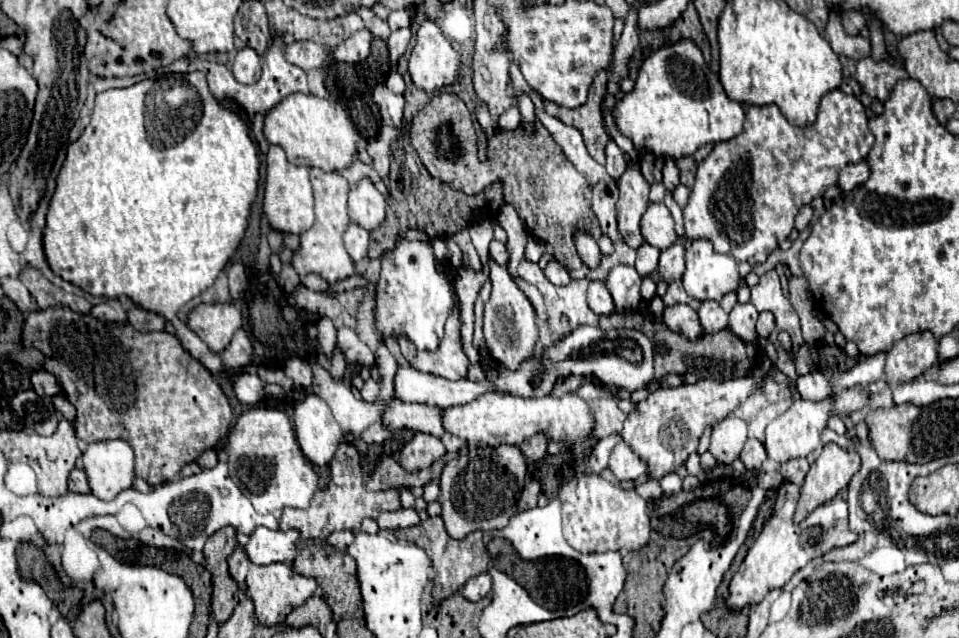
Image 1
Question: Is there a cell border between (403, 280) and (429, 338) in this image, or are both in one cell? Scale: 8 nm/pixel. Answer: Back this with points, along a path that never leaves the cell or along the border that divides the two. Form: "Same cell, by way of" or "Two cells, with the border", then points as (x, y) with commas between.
Same cell, by way of (419, 317)

